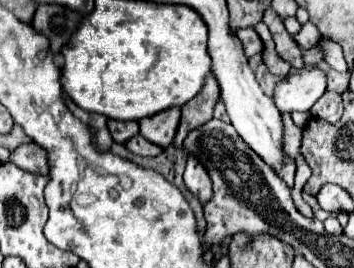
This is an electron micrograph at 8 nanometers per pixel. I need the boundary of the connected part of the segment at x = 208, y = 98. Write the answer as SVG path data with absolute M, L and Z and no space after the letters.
M211 74L205 78L203 90L193 100L189 100L185 106L181 106L181 124L179 124L179 130L175 136L177 146L181 146L181 142L189 130L193 130L213 118L213 108L215 108L219 96L221 96L219 82Z

